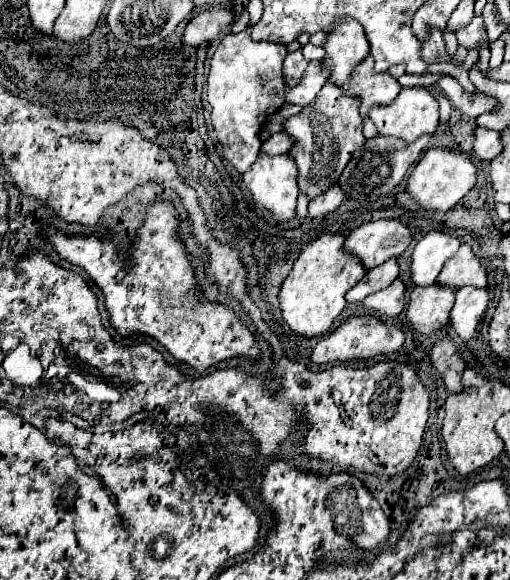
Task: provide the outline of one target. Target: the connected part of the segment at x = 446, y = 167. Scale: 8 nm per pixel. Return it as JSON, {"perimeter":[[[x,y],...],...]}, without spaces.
{"perimeter":[[[437,147],[437,149],[429,149],[419,159],[419,163],[415,165],[413,173],[407,179],[405,191],[411,195],[411,199],[415,199],[415,203],[421,209],[433,211],[433,213],[437,211],[447,213],[471,191],[473,185],[475,185],[475,165],[469,161],[469,157],[455,149]]]}

